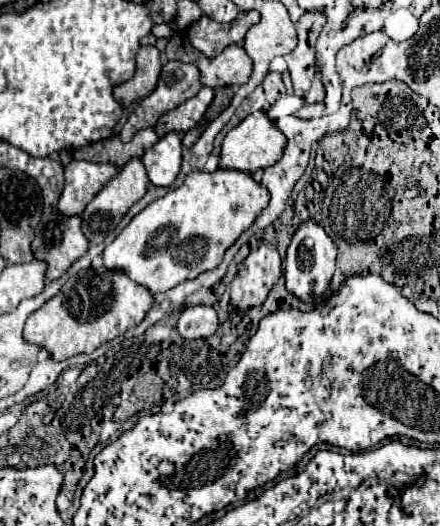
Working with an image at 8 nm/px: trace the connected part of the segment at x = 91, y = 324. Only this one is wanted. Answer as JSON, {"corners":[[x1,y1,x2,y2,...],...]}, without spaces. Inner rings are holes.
{"corners":[[94,266,80,270,76,276,70,276,54,298,28,316,24,326,24,340,46,348,54,362,62,362,76,354,90,354,98,346,140,324,150,306,152,294,144,286,138,286,122,272]]}

